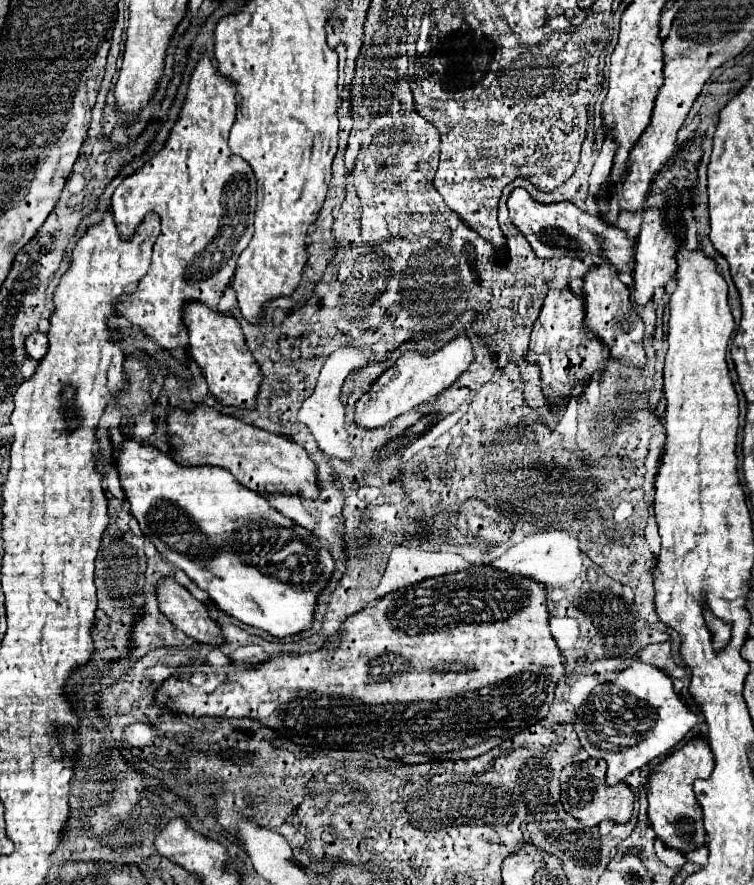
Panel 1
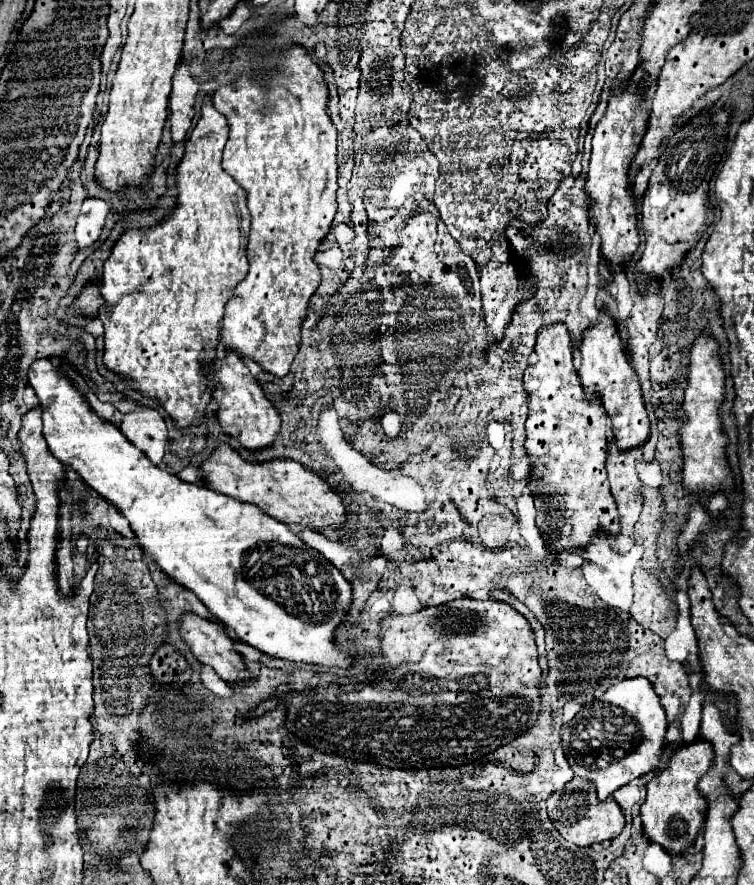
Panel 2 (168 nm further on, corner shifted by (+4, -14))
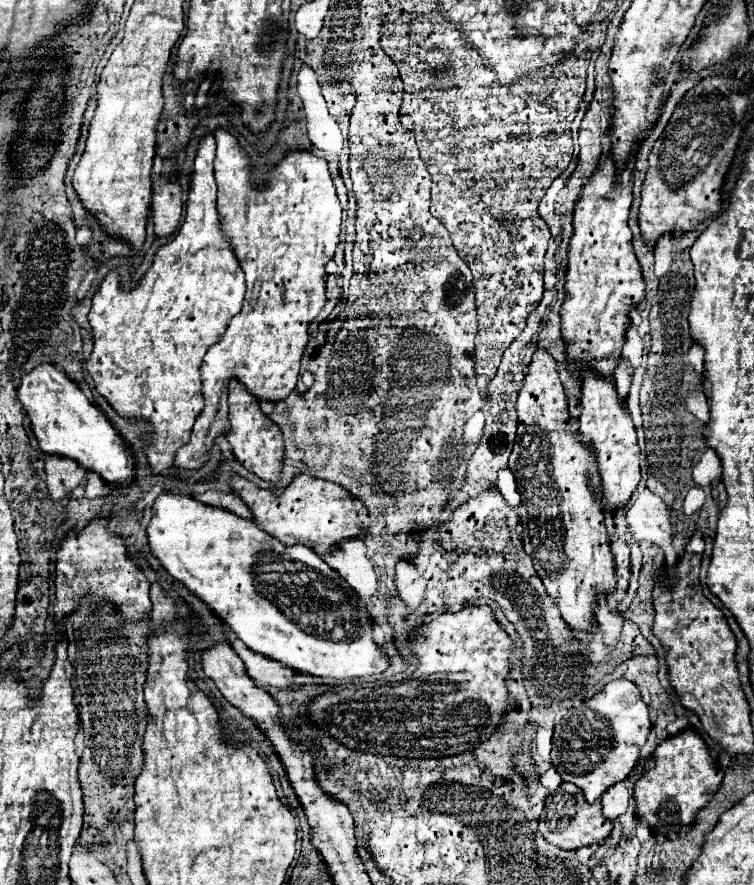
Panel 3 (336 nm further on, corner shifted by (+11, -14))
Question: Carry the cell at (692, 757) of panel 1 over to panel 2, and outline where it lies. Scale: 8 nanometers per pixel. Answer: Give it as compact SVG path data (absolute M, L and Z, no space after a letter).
M697 738L693 744L679 748L669 766L647 782L647 798L641 804L643 830L651 842L661 844L669 854L685 854L689 846L695 844L699 830L705 822L707 800L699 794L699 780L713 768L713 748L707 740Z

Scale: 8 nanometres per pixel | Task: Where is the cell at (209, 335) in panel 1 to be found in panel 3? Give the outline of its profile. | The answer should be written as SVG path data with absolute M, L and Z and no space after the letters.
M232 380L230 384L230 432L228 432L228 442L232 446L234 458L252 474L256 474L258 478L278 484L282 478L282 460L284 460L284 440L282 440L282 432L280 428L266 418L266 414L260 410L258 400L254 400L254 396L250 396L250 392L246 392L246 388Z

